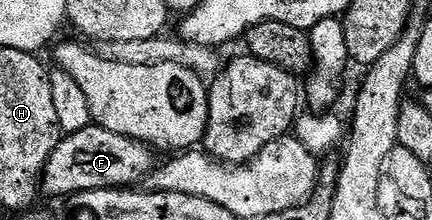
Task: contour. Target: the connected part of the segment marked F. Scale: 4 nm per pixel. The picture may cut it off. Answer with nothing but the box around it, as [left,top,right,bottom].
[41,122,156,196]

